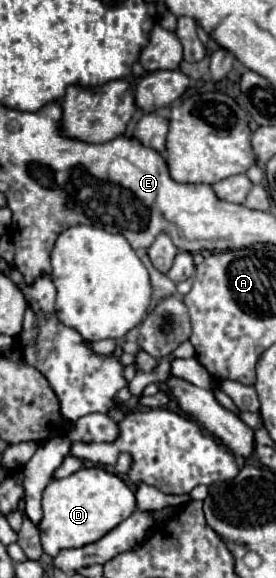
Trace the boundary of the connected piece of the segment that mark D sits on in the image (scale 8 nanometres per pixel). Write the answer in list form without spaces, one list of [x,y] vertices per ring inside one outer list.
[[[82,467],[64,479],[54,479],[44,489],[42,511],[44,519],[38,525],[42,547],[44,553],[56,557],[62,549],[76,549],[102,539],[136,511],[136,497],[118,475],[102,467]]]

